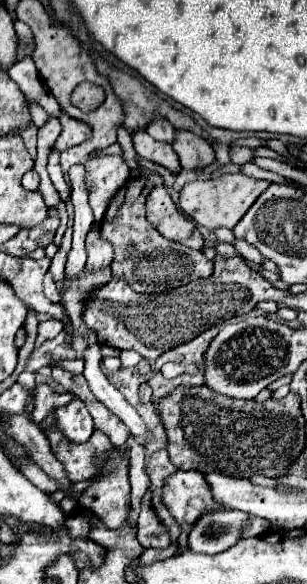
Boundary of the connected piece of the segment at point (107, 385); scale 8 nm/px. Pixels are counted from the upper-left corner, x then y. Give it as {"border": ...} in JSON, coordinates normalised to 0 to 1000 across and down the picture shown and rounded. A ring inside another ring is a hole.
{"border":[[[300,591],[300,594],[287,594],[274,601],[274,622],[280,622],[274,646],[280,646],[287,659],[293,659],[293,670],[371,711],[384,711],[384,717],[397,724],[410,724],[410,731],[430,738],[430,745],[463,748],[476,755],[469,762],[482,762],[502,752],[502,745],[463,724],[463,714],[443,707],[443,700],[423,697],[423,690],[404,683],[404,676],[345,649],[345,642],[326,632],[326,618],[332,618],[332,611],[326,611],[326,591]]]}

